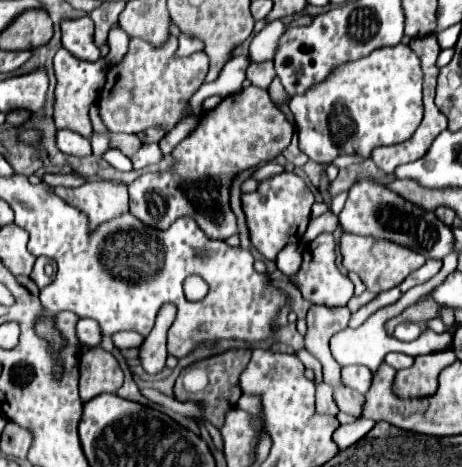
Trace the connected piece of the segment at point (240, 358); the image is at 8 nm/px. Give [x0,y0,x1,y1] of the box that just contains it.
[174,348,252,428]

